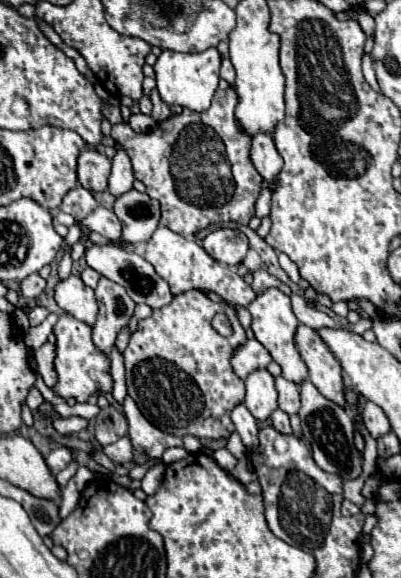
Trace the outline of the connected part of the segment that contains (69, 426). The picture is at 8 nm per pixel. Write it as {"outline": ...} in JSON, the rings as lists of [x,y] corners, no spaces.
{"outline":[[[56,417],[56,419],[52,421],[52,427],[54,427],[58,433],[62,433],[62,435],[82,431],[82,429],[86,429],[86,425],[88,425],[88,421],[82,419],[82,417]]]}

